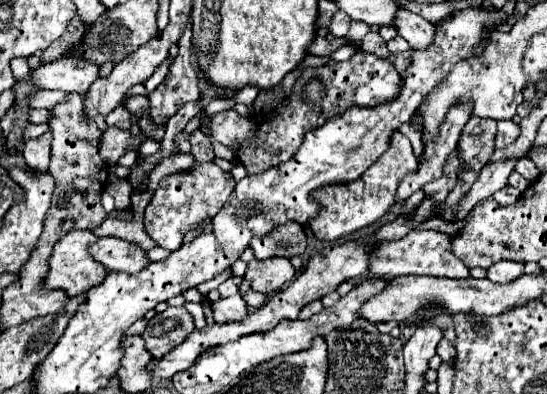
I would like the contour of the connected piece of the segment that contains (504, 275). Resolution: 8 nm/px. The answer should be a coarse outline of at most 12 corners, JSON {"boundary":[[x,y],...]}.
{"boundary":[[501,260],[487,270],[495,284],[513,282],[523,274],[521,262]]}

